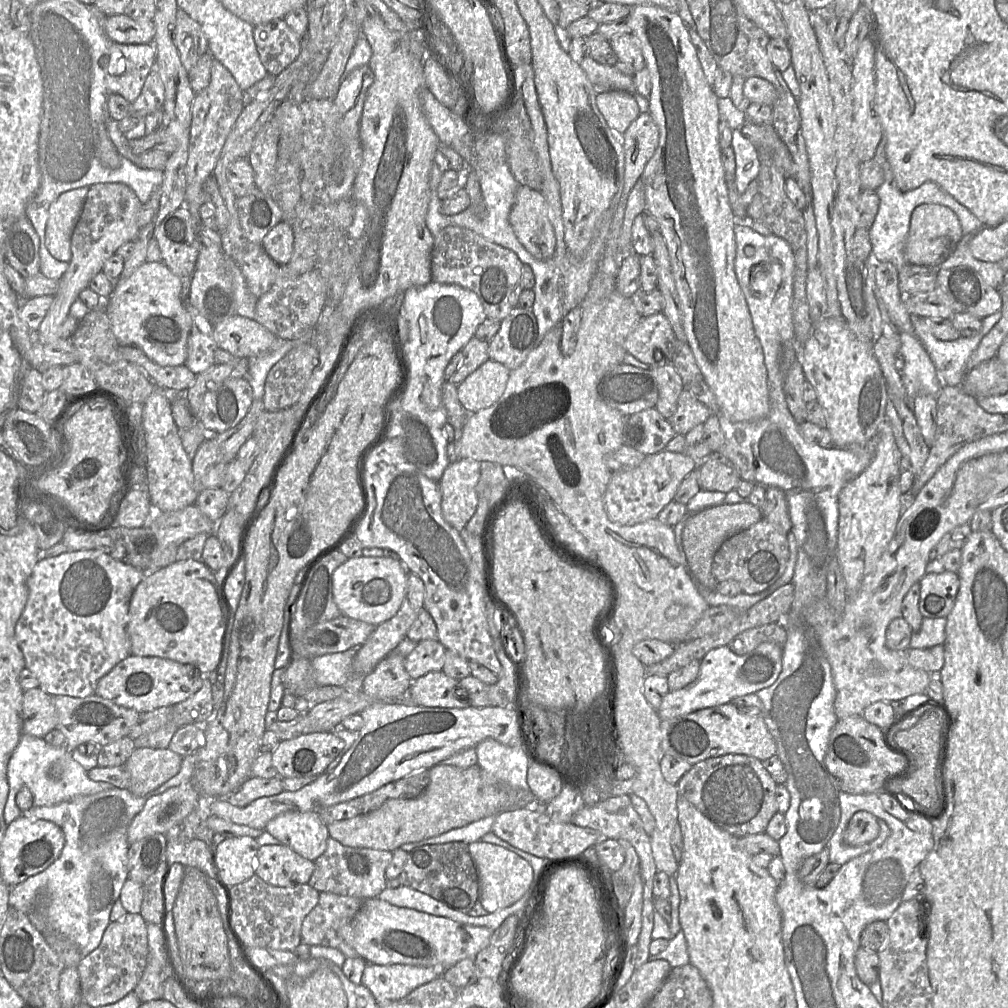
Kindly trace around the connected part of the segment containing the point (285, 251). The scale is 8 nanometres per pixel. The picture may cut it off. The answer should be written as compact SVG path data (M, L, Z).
M281 220L260 244L277 264L288 265L294 250L294 233L290 223Z

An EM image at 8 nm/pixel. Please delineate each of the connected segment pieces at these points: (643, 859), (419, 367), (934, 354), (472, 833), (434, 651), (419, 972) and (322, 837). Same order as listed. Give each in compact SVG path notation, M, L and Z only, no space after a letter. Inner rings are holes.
M612 795L602 799L594 805L584 805L572 817L571 823L587 827L599 831L606 837L614 840L624 839L632 844L640 860L641 879L643 884L643 908L642 908L642 926L638 941L638 950L635 960L635 969L640 968L643 964L651 960L650 944L652 939L652 931L654 927L654 896L653 882L657 867L653 857L651 838L646 833L642 820L634 809L629 795Z
M435 281L409 288L392 303L399 306L390 318L391 325L398 332L407 378L391 404L386 439L399 439L406 459L427 478L439 482L447 466L458 459L455 446L448 441L443 428L447 422L441 396L444 370L452 356L463 349L487 317L473 291Z
M998 311L982 319L980 331L970 337L942 341L935 338L920 321L923 317L913 316L915 336L923 345L933 362L943 386L959 386L967 373L966 364L981 340L991 331L1001 318Z
M495 815L487 816L461 828L456 828L418 842L413 842L411 845L409 844L409 850L411 851L416 847L430 844L445 844L448 842L463 842L470 844L481 841L485 834L492 831L494 821Z
M438 640L418 642L404 661L404 667L412 680L432 671L442 671L445 647Z
M367 963L362 984L369 989L379 1005L406 997L416 988L442 976L445 970L443 967Z
M315 811L280 814L264 830L313 862L325 852L330 837L326 824Z

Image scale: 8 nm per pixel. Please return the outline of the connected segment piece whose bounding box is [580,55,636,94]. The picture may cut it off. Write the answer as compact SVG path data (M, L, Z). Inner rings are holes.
M589 55L583 58L580 66L597 94L613 90L636 93L633 77L623 74L615 66L600 64Z

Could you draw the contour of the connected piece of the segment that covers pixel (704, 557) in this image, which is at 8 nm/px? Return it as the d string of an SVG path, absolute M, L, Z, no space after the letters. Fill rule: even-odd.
M749 501L710 506L695 514L691 514L686 519L682 531L682 545L687 568L694 580L710 590L717 590L719 582L712 573L715 553L727 538L749 528L761 518L763 518L761 509Z

